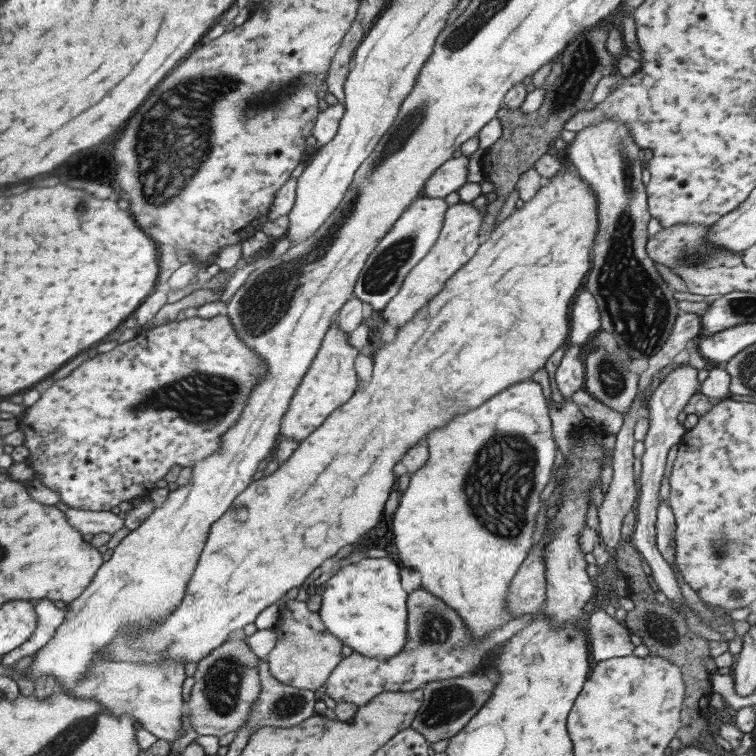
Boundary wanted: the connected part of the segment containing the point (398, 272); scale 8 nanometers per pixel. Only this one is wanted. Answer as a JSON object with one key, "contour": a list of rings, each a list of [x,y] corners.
{"contour":[[[420,196],[414,200],[370,253],[353,291],[356,298],[363,304],[370,304],[374,310],[386,308],[386,304],[398,294],[408,272],[428,254],[437,241],[448,207],[443,198]]]}

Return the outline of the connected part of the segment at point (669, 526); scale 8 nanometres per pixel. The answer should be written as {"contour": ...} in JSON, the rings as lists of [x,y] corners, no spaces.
{"contour":[[[660,501],[657,505],[657,521],[655,524],[655,538],[658,550],[667,560],[667,563],[676,570],[676,547],[675,547],[675,516],[666,501]]]}

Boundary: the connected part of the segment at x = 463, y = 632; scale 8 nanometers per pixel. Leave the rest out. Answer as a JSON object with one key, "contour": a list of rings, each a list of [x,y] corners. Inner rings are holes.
{"contour":[[[419,587],[412,594],[408,594],[408,644],[389,659],[375,659],[353,650],[348,657],[344,657],[338,666],[332,671],[332,674],[325,682],[325,694],[328,694],[336,702],[351,702],[357,707],[368,704],[375,696],[381,692],[410,692],[411,690],[422,689],[424,685],[435,680],[446,680],[447,678],[464,677],[472,674],[483,662],[483,658],[495,650],[495,646],[502,646],[511,636],[520,632],[525,626],[530,624],[533,614],[523,614],[508,621],[505,625],[498,627],[496,631],[490,631],[487,637],[476,642],[471,637],[471,632],[466,626],[464,619],[451,609],[442,599],[434,596],[424,587]]]}

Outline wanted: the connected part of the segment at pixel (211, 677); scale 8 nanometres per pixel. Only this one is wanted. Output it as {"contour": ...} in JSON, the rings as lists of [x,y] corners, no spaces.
{"contour":[[[237,633],[197,663],[194,686],[186,703],[191,727],[200,736],[217,736],[239,731],[249,719],[251,706],[260,692],[257,664],[262,661],[246,643],[246,635]]]}

